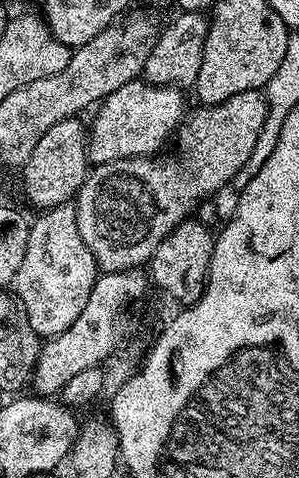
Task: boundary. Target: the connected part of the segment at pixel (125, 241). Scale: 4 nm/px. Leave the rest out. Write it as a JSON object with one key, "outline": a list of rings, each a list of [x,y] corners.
{"outline":[[[243,90],[243,94],[235,94],[227,102],[201,106],[198,109],[198,112],[190,111],[186,115],[175,133],[175,144],[177,140],[181,147],[177,156],[158,154],[112,160],[96,165],[86,175],[83,186],[75,197],[77,225],[79,234],[83,234],[83,242],[87,242],[87,246],[93,251],[95,262],[102,273],[128,272],[148,265],[159,242],[163,242],[163,238],[175,226],[190,219],[198,205],[212,197],[209,196],[212,192],[219,191],[224,184],[234,183],[247,158],[251,158],[251,150],[255,150],[259,130],[263,130],[263,122],[269,113],[264,95],[258,90]]]}

